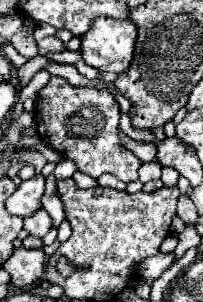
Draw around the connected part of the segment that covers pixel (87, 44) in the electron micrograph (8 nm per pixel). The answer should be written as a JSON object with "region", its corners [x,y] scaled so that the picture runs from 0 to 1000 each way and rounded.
{"region":[[[478,56],[399,123],[389,175],[409,202],[488,235],[606,242],[655,189],[675,89],[635,70]]]}

